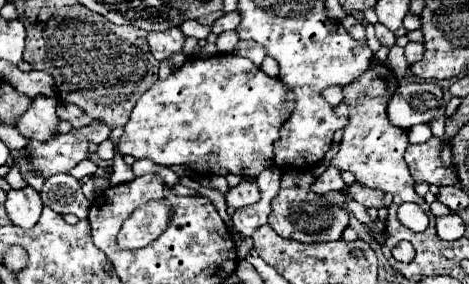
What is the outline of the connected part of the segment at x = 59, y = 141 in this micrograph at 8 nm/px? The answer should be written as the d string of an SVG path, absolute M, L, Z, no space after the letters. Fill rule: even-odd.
M91 122L81 130L69 134L57 134L47 142L29 138L27 146L21 150L21 156L31 160L35 176L51 178L53 174L69 172L73 166L77 166L89 150L87 142L99 144L107 140L107 136L109 126L105 126L103 122Z

